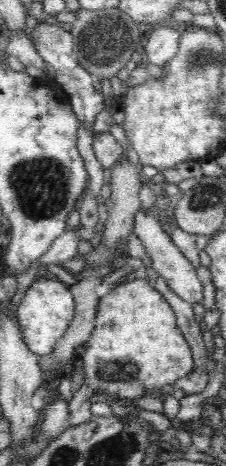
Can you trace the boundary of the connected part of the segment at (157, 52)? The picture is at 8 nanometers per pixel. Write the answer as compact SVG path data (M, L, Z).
M166 21L156 25L154 31L147 36L145 52L148 54L148 61L156 67L164 68L179 51L180 33L174 25Z

